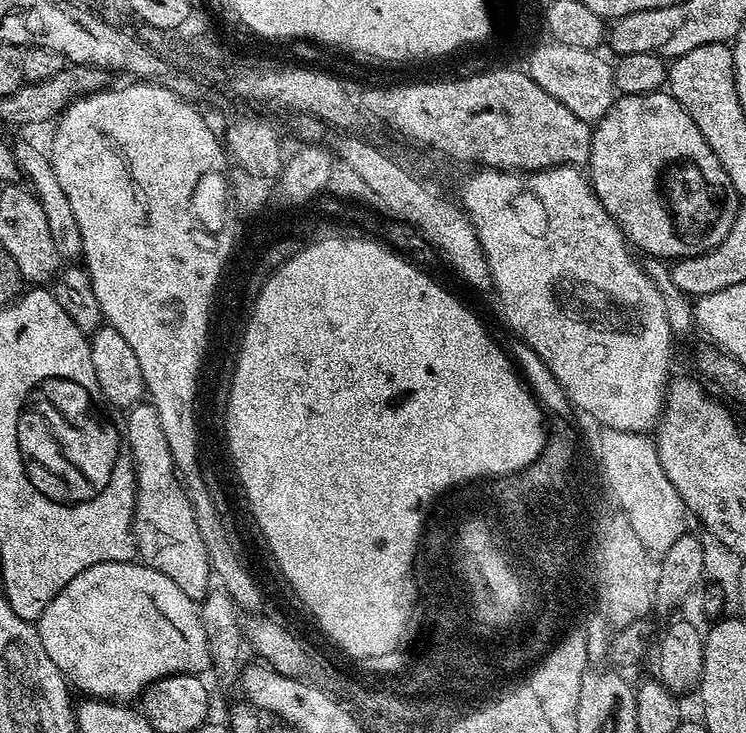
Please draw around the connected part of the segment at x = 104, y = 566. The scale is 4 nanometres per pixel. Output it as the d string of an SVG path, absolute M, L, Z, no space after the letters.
M128 561L126 563L106 562L96 566L87 567L77 578L74 578L55 596L50 605L43 611L36 622L39 637L46 649L50 660L58 666L65 679L76 689L84 692L83 695L91 699L110 700L113 702L128 702L128 699L143 693L144 689L162 677L174 675L201 675L205 669L211 667L212 655L209 652L209 643L206 640L205 628L201 624L200 613L197 603L181 589L166 574L156 571L152 567L142 563Z

